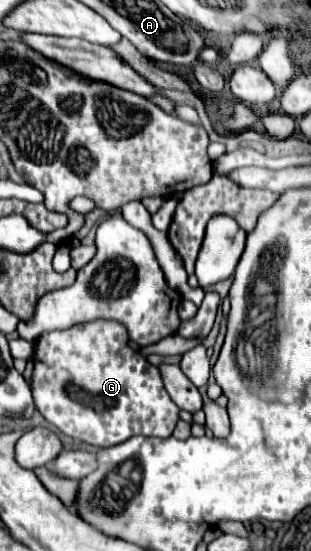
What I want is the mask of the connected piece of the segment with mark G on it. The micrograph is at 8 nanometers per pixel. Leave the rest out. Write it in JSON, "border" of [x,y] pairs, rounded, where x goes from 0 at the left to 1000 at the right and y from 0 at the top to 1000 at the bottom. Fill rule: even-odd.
{"border":[[[296,581],[277,588],[244,588],[219,599],[135,606],[109,628],[109,672],[96,686],[96,704],[122,748],[167,773],[238,799],[315,813],[405,802],[412,795],[444,788],[540,795],[553,791],[579,748],[579,740],[527,708],[514,672],[489,664],[457,642],[418,632],[405,592],[373,581]]]}

